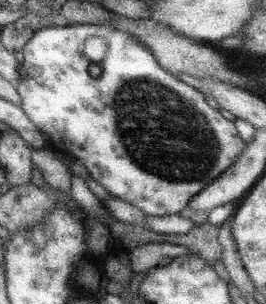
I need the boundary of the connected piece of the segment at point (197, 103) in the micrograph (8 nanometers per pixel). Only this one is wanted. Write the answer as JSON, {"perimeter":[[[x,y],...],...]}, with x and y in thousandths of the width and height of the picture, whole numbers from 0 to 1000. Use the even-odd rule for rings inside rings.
{"perimeter":[[[414,79],[158,89],[90,148],[86,174],[83,217],[105,253],[60,280],[86,329],[79,352],[180,454],[195,490],[305,526],[361,599],[553,707],[647,707],[699,684],[707,664],[865,553],[932,480],[902,454],[880,398],[797,355],[759,299],[628,237],[549,148],[459,99],[414,92]],[[338,118],[402,141],[406,184],[391,211],[357,217],[301,171],[305,145]]]}

